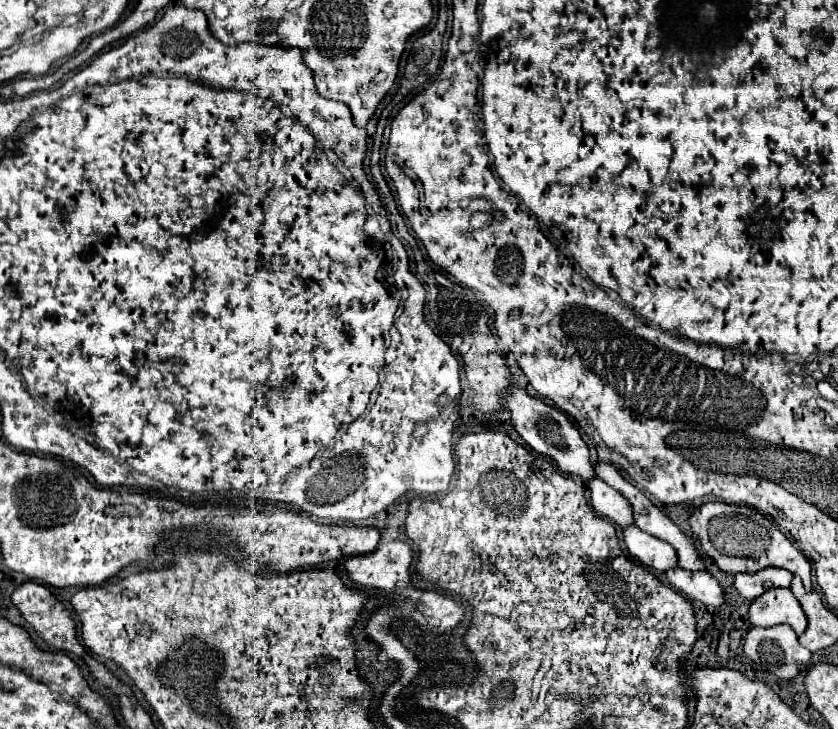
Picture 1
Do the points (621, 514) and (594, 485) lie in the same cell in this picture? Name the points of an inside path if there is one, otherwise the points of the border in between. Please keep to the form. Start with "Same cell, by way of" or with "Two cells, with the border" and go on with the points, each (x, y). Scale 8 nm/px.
Same cell, by way of (602, 501)

